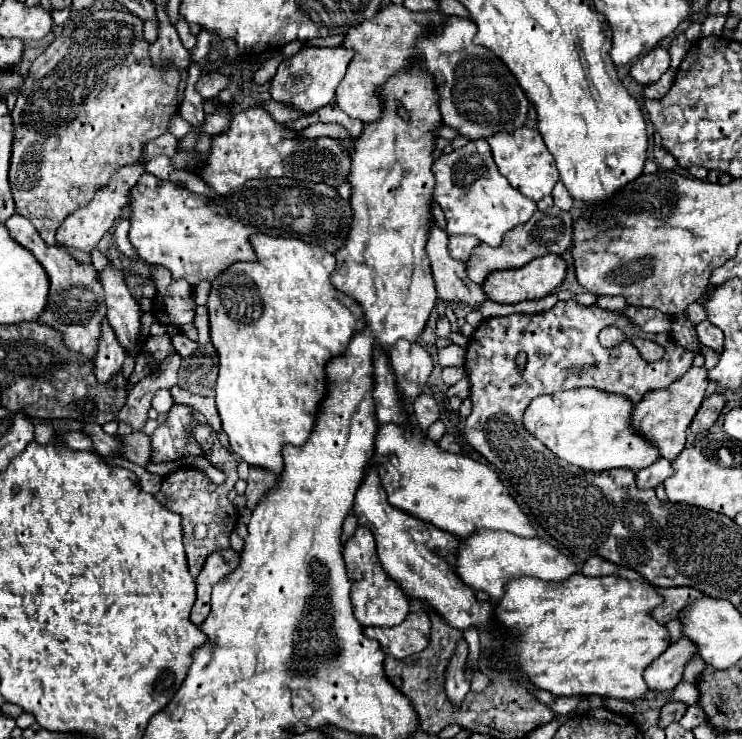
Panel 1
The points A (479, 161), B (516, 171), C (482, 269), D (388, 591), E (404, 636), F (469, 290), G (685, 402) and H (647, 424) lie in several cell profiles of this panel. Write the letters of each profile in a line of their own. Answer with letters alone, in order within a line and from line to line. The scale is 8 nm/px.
A
B
C
D
E
F
G H

